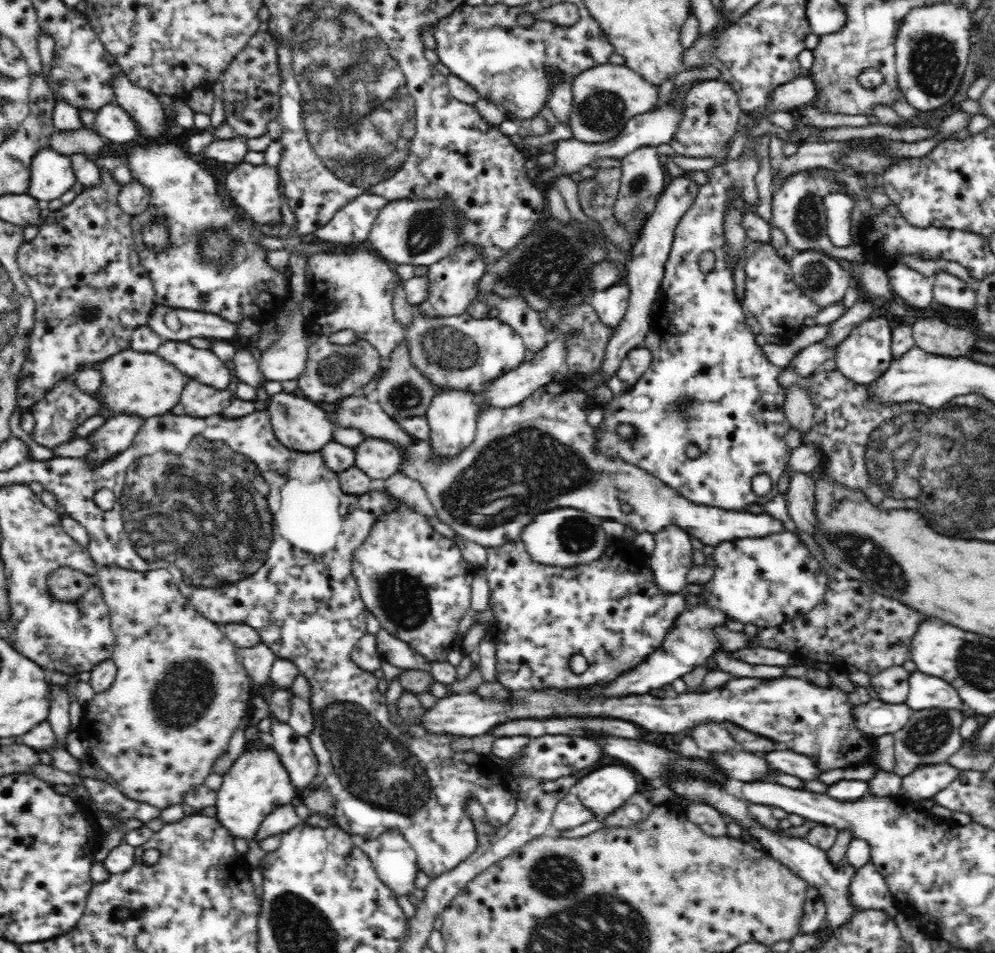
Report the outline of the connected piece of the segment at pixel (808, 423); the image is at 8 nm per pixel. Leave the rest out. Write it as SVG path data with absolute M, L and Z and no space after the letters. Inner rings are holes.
M802 384L793 385L784 400L784 415L787 416L792 428L808 432L814 424L814 405L811 402L810 394Z

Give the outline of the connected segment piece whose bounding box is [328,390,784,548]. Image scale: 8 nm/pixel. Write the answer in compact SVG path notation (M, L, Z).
M576 390L576 396L552 400L524 399L520 404L506 408L485 406L476 421L474 442L451 462L438 462L436 458L431 458L429 441L416 439L404 432L372 397L359 394L336 400L332 405L334 410L328 412L328 419L334 429L338 426L356 428L364 433L366 439L379 437L405 446L410 457L400 471L424 487L436 510L437 518L454 530L455 534L486 548L499 547L508 541L518 540L524 528L536 516L555 508L577 508L601 519L614 519L638 533L650 532L654 535L668 526L676 526L708 546L736 539L768 536L769 533L779 533L784 529L783 522L768 513L726 511L723 508L696 504L638 465L622 458L607 458L599 454L596 449L598 427L591 426L586 417L597 404L586 392Z

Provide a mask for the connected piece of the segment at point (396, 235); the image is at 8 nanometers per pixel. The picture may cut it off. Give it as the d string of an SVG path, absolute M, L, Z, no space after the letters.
M444 197L390 201L376 217L366 245L392 266L430 266L460 245L460 211Z

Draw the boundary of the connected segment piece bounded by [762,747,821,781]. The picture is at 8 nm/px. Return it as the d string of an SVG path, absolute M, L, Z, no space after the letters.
M782 747L762 754L763 759L775 770L780 770L784 774L792 774L802 781L814 780L821 771L815 764L803 754L788 750Z

